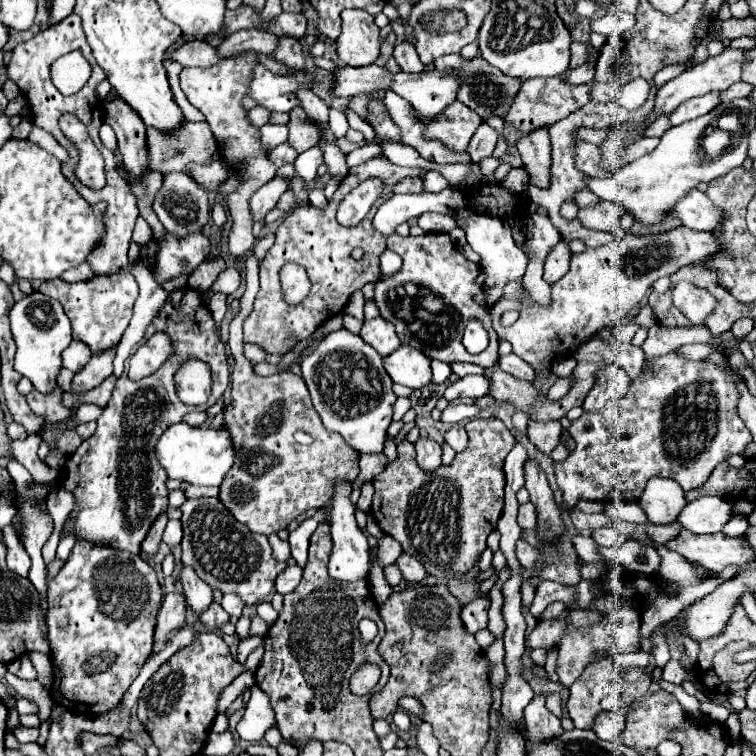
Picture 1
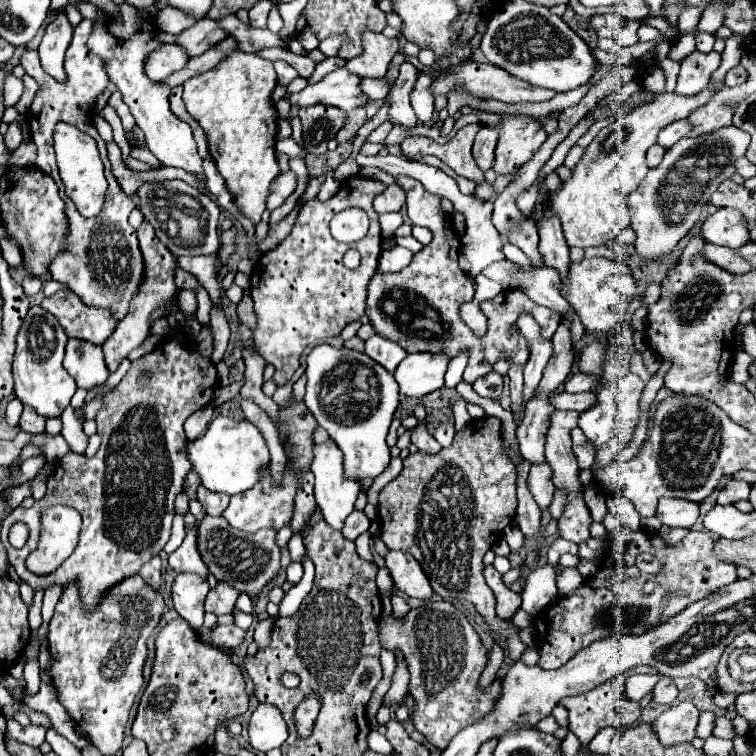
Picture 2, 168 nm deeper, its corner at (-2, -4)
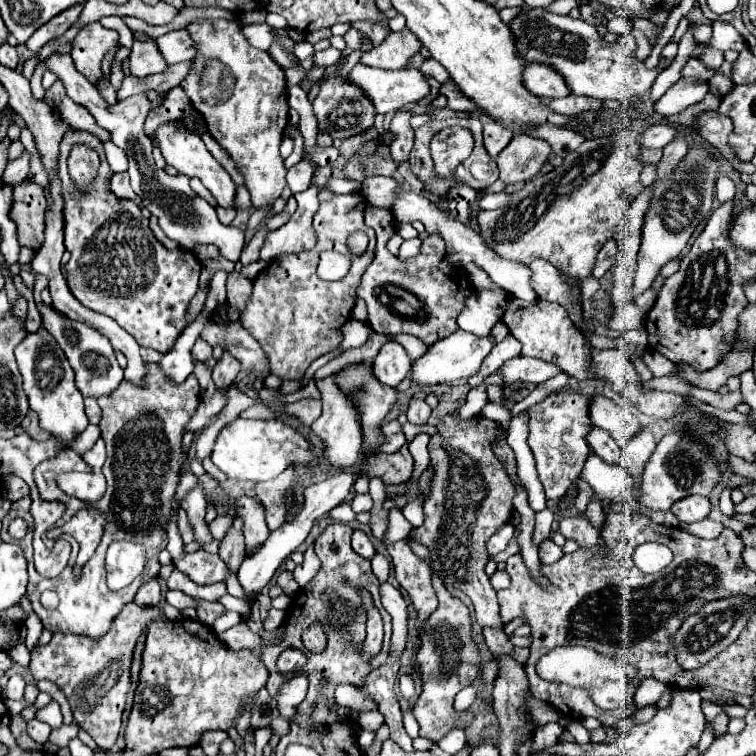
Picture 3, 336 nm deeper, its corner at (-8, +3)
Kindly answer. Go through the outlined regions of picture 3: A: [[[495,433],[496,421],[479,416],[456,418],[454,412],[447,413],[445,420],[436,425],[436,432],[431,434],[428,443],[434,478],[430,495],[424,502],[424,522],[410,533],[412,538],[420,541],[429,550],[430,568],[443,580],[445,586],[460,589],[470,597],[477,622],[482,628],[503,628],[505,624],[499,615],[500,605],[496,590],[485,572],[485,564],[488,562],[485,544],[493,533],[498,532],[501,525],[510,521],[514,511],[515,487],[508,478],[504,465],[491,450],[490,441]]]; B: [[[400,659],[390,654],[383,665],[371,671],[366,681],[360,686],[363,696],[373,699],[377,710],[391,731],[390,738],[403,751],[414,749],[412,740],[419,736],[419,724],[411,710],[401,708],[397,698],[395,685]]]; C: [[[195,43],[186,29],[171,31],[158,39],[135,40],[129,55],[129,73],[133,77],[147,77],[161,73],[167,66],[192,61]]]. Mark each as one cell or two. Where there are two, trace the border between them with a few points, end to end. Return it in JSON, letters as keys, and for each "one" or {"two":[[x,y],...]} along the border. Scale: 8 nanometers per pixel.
{"A":"one","B":{"two":[[403,709],[401,712],[403,728],[412,739]]},"C":{"two":[[153,39],[162,59],[168,65]]}}

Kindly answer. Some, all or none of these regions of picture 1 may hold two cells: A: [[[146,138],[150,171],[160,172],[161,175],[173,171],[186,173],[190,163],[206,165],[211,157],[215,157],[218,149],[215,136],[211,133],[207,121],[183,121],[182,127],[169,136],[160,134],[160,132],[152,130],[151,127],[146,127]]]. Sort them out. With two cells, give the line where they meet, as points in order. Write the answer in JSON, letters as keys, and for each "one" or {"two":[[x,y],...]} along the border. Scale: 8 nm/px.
{"A":"one"}

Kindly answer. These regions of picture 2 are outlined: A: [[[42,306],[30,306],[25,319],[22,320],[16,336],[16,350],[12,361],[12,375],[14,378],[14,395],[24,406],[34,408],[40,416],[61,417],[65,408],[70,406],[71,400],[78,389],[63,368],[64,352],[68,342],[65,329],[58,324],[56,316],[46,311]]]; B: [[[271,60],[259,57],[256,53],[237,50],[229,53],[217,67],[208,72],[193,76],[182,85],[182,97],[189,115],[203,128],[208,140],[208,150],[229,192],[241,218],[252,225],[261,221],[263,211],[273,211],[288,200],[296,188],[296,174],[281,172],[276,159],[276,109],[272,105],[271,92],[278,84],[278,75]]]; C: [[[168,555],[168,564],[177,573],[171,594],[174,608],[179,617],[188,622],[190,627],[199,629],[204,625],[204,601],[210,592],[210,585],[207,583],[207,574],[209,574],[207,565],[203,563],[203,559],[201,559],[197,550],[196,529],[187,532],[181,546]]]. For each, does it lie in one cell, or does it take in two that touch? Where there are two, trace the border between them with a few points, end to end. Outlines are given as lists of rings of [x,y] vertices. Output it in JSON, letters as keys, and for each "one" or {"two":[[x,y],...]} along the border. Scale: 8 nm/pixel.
{"A":"one","B":{"two":[[282,172],[269,184],[269,191],[265,198],[266,207]]},"C":{"two":[[177,574],[192,572],[206,579]]}}

